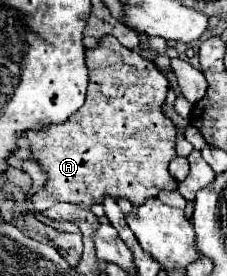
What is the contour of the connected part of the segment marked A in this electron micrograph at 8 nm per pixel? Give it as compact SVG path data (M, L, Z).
M112 35L102 37L96 49L86 51L86 65L90 71L86 103L72 117L68 117L66 123L24 133L30 143L32 159L38 161L38 165L42 165L48 175L46 185L36 195L32 195L36 211L42 211L58 201L90 207L92 203L102 203L106 195L110 195L114 201L128 199L132 205L142 205L144 199L156 197L160 189L178 187L178 181L168 173L168 163L176 157L176 127L162 113L162 105L168 93L168 79L156 69L152 61L144 59L138 51L118 45L118 39Z

